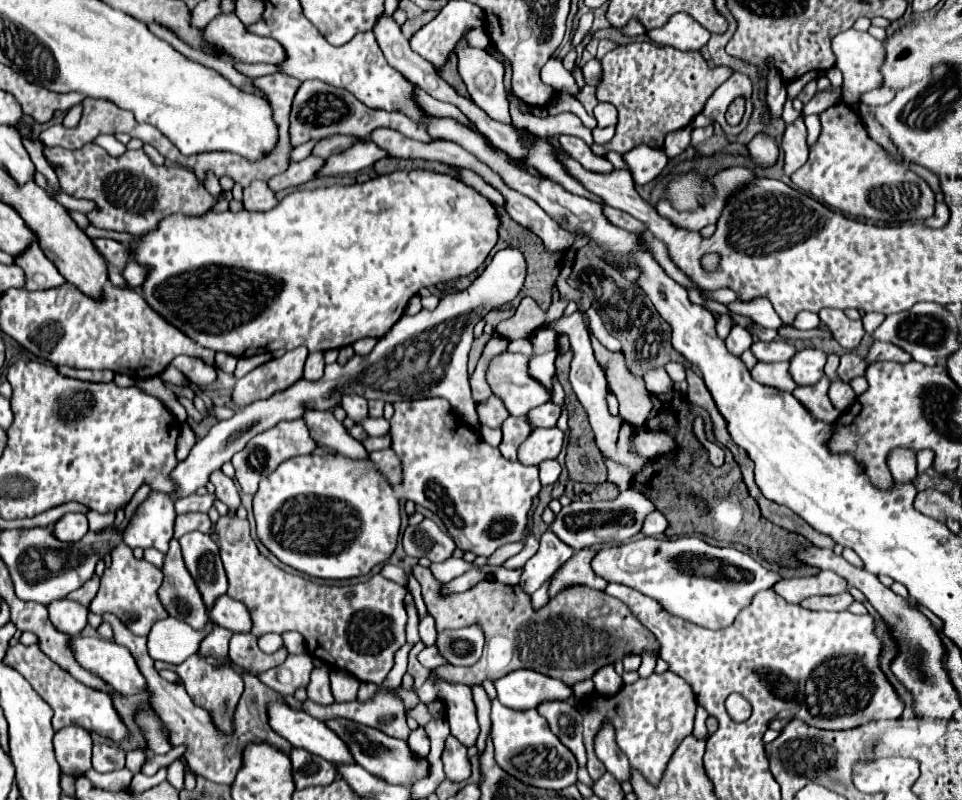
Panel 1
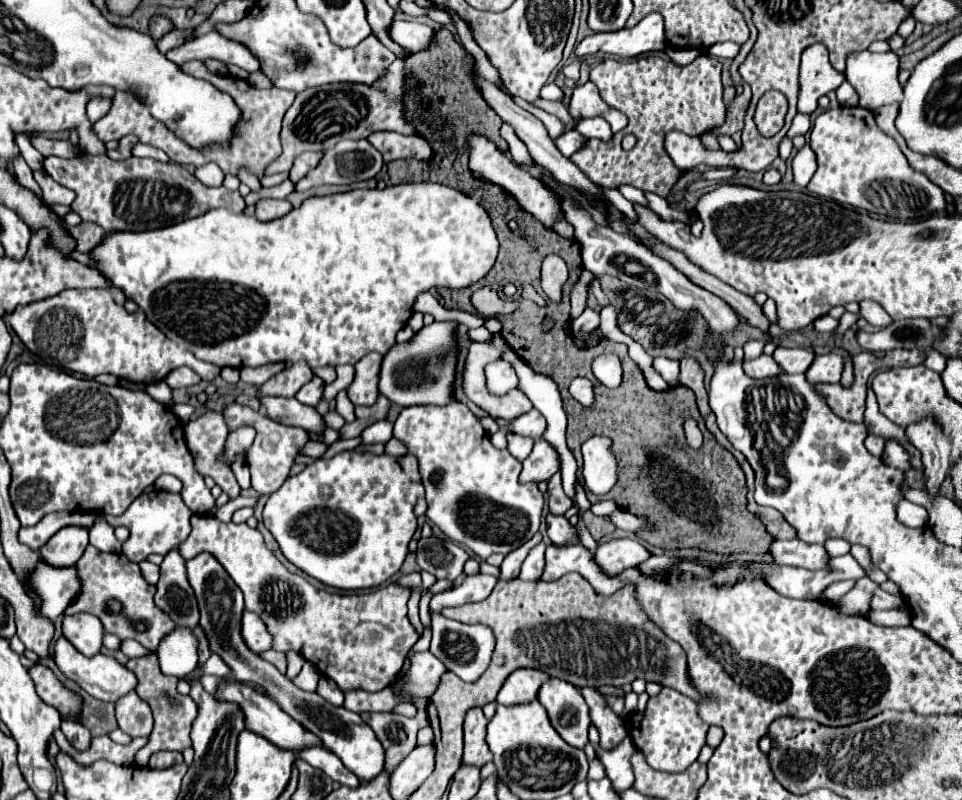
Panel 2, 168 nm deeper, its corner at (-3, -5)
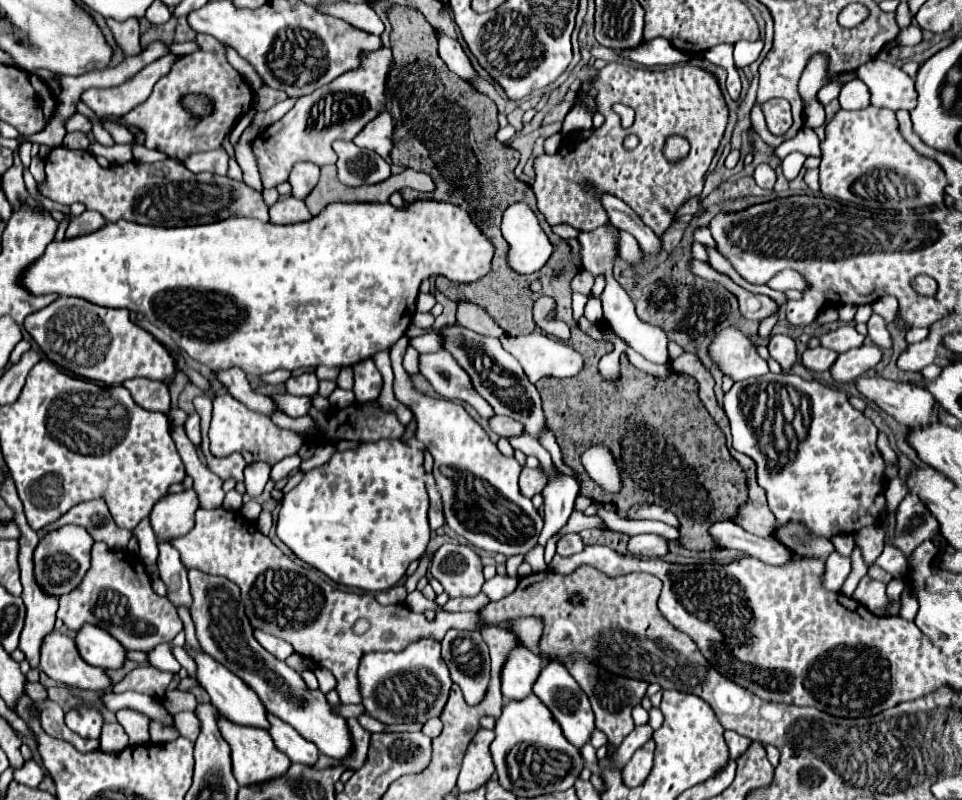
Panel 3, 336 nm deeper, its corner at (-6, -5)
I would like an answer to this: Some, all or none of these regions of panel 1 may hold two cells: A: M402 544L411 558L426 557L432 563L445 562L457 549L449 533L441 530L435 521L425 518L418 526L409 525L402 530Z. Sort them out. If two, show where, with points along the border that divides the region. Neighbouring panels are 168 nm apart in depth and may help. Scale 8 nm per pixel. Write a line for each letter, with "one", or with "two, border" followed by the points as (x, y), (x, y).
A: one

